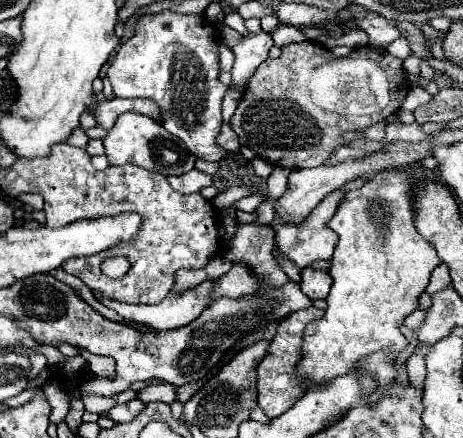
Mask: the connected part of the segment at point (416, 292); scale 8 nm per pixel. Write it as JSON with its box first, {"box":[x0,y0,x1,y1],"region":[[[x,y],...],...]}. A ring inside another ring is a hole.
{"box":[297,170,441,392],"region":[[[387,170],[377,172],[369,178],[359,190],[345,194],[339,204],[337,214],[329,220],[329,226],[337,232],[339,242],[331,260],[329,274],[333,278],[331,292],[327,296],[327,310],[321,320],[307,324],[303,334],[301,360],[297,364],[297,376],[307,380],[305,390],[315,388],[315,384],[327,384],[337,376],[345,374],[363,374],[361,384],[363,392],[375,388],[375,380],[367,376],[361,368],[361,360],[375,352],[401,352],[409,342],[401,332],[403,320],[419,308],[419,296],[425,292],[433,268],[441,262],[435,248],[419,236],[413,226],[413,208],[411,208],[411,190],[415,188],[415,178],[405,170]]]}

